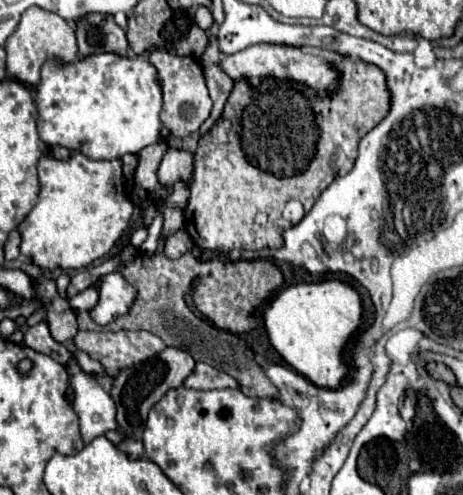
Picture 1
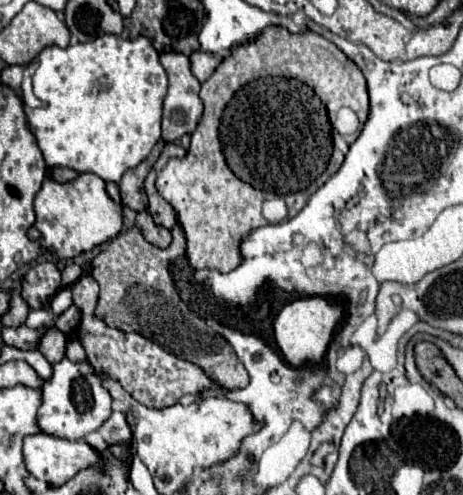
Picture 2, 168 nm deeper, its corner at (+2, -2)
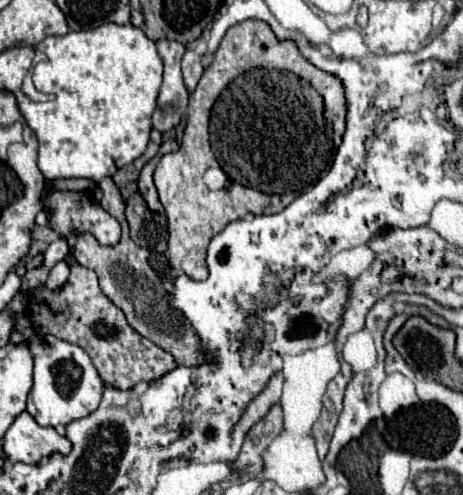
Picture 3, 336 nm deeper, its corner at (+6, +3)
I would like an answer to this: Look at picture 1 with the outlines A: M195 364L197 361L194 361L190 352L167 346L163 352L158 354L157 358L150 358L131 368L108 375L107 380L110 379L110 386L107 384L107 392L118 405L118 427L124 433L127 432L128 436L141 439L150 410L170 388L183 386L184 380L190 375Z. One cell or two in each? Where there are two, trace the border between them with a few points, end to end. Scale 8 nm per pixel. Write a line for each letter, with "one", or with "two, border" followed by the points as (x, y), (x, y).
A: one

